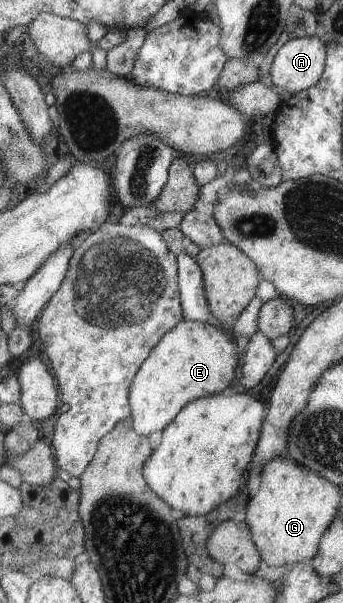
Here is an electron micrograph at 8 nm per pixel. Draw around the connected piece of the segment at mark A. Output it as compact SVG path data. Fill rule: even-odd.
M300 37L287 42L274 57L270 67L272 84L278 90L292 92L298 96L302 91L315 87L323 78L327 67L327 45L323 37Z

